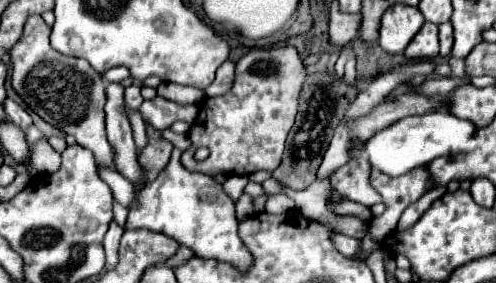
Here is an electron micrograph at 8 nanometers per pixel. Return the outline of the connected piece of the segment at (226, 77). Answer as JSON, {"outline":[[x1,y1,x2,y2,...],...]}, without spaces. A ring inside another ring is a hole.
{"outline":[[231,60,221,64,221,68,217,70,215,80,207,86,205,94,207,96,221,96,221,94,225,94,233,86,233,72,235,72,235,64]]}

